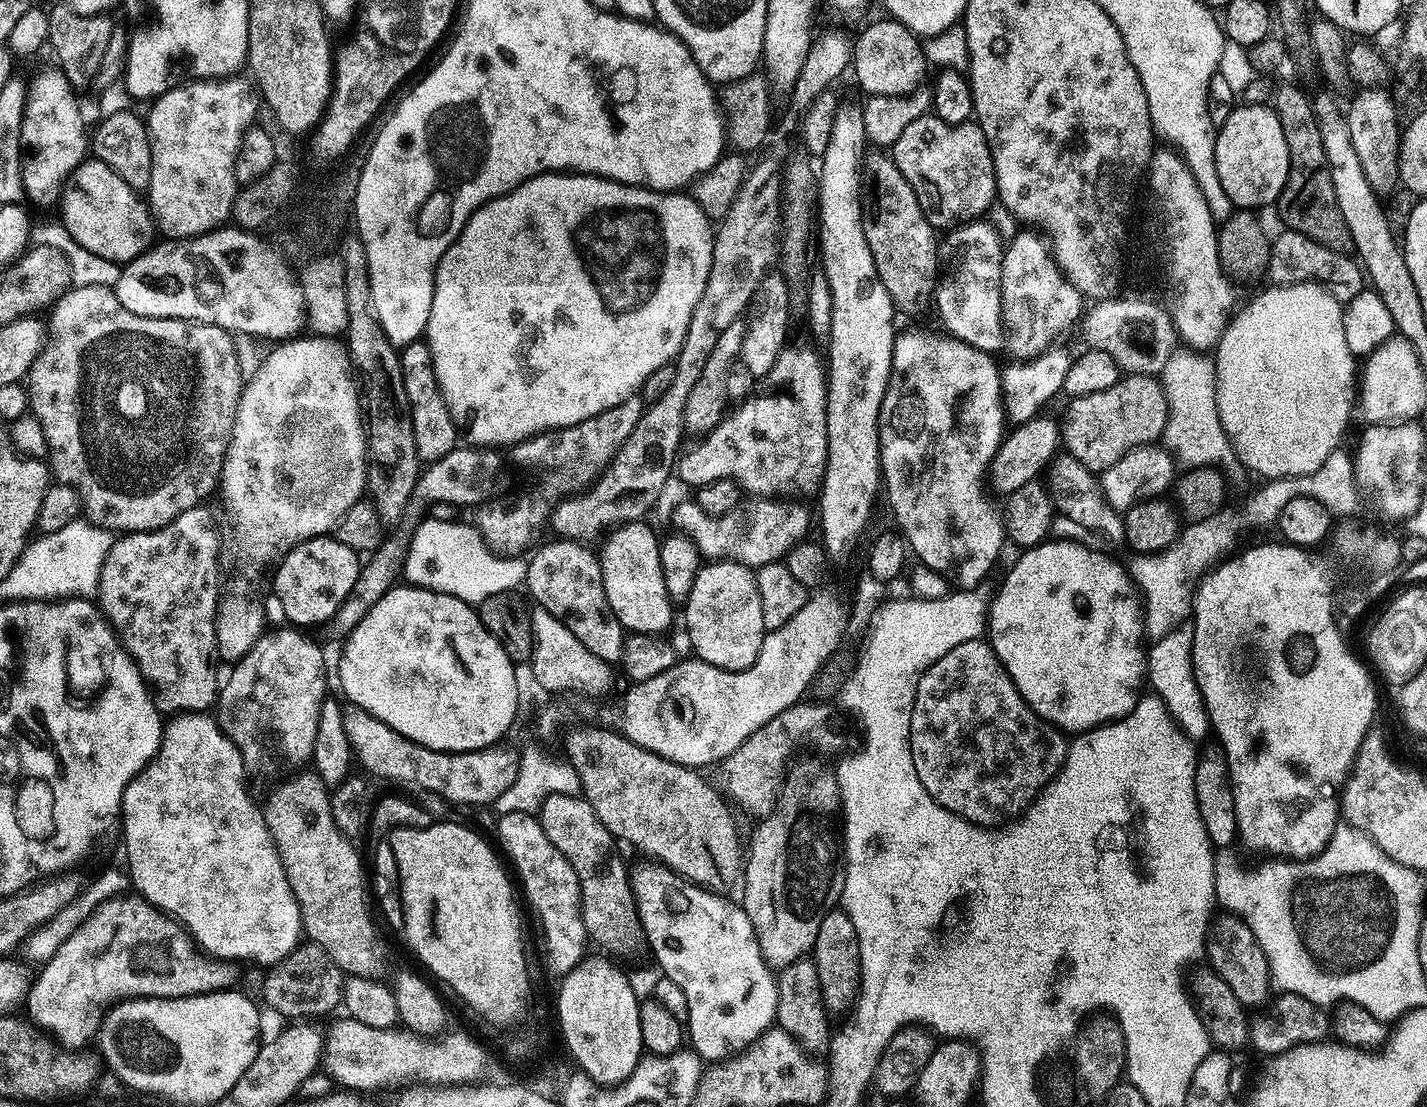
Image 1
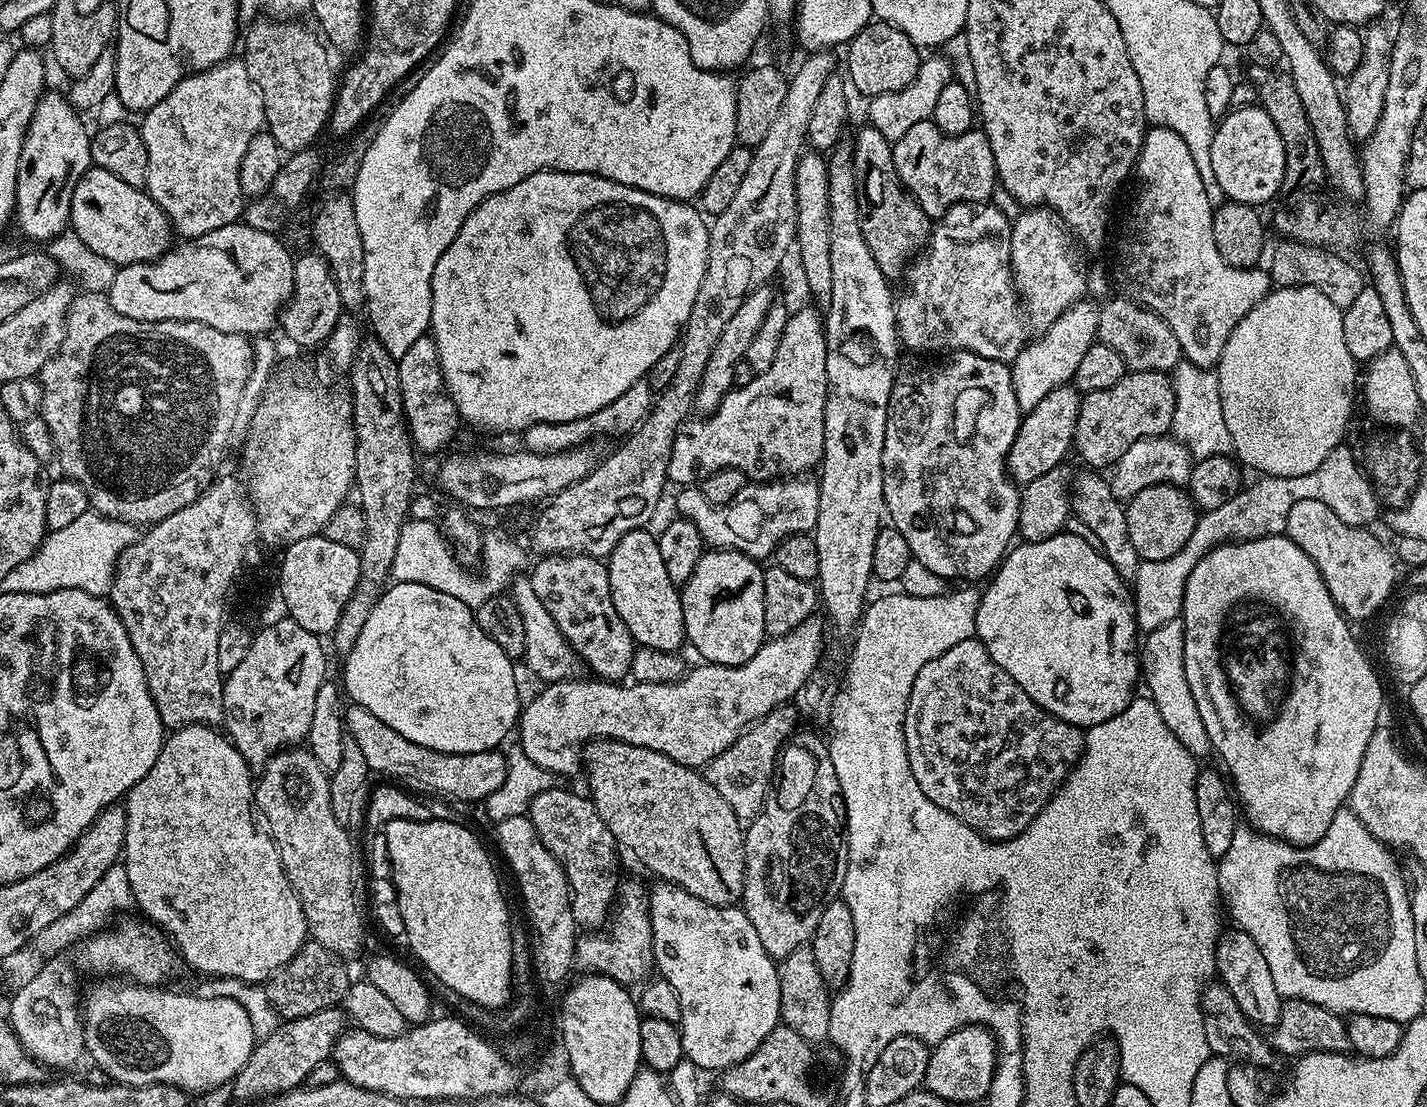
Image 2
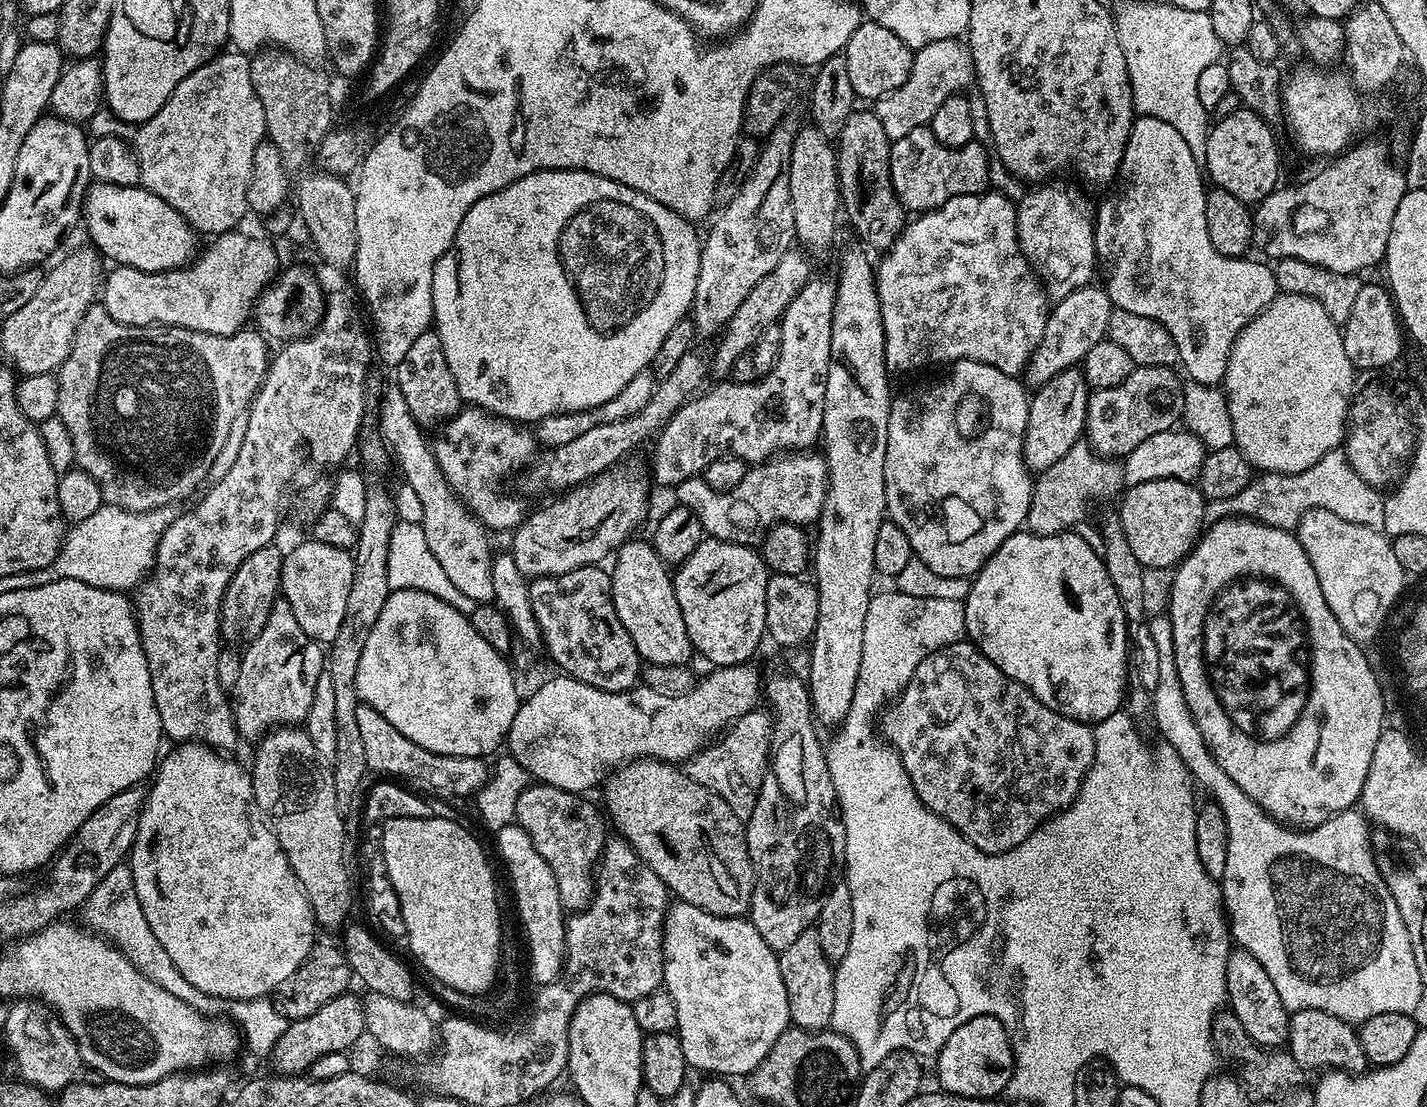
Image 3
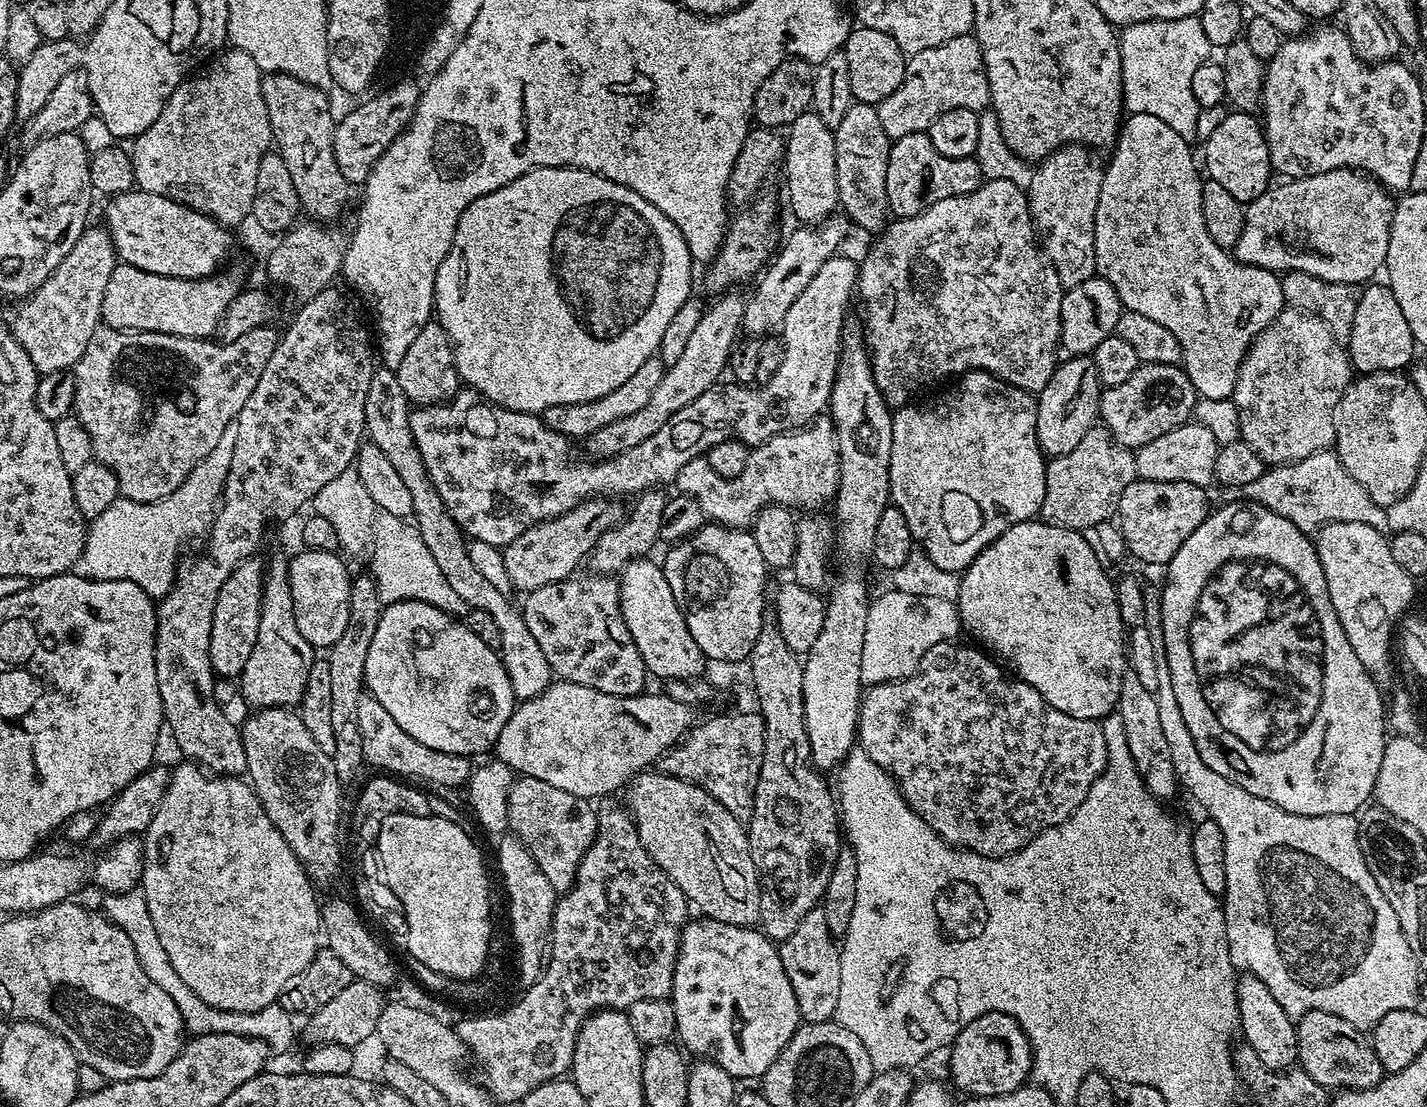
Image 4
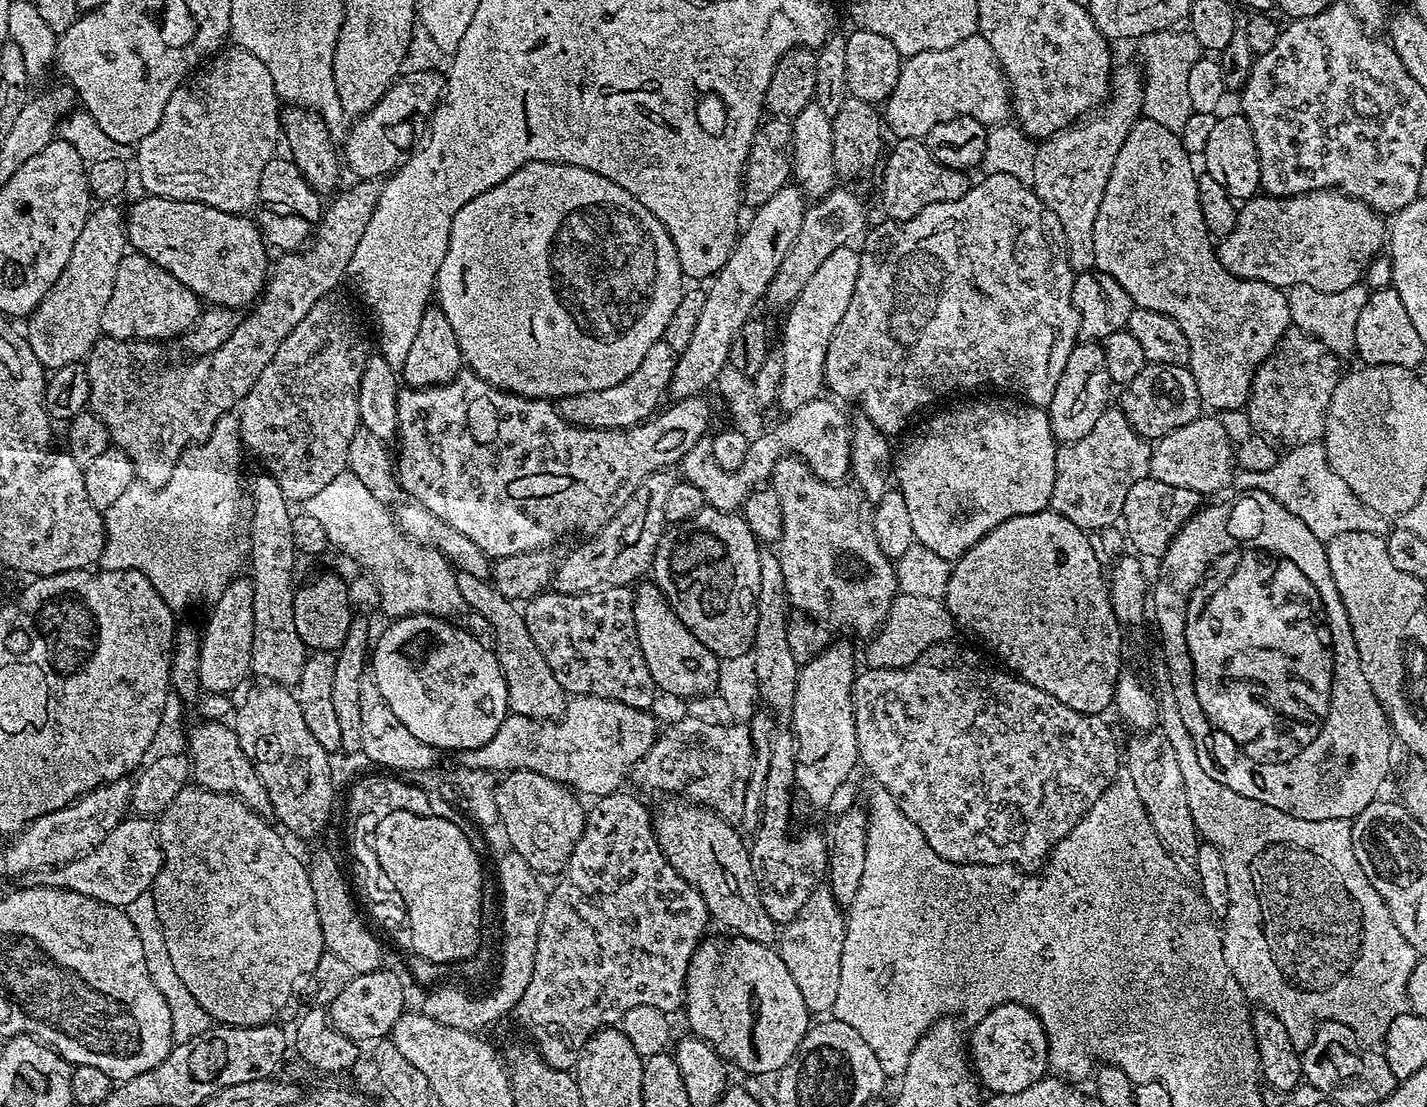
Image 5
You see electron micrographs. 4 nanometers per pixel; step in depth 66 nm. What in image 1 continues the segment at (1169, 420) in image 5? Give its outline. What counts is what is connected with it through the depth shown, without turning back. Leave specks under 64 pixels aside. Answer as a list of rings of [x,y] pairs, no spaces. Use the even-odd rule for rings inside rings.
[[[1121,375],[1110,390],[1098,394],[1073,396],[1067,401],[1064,421],[1059,421],[1060,438],[1065,453],[1072,455],[1093,474],[1099,474],[1130,450],[1156,444],[1164,435],[1168,403],[1164,385],[1155,376]]]

